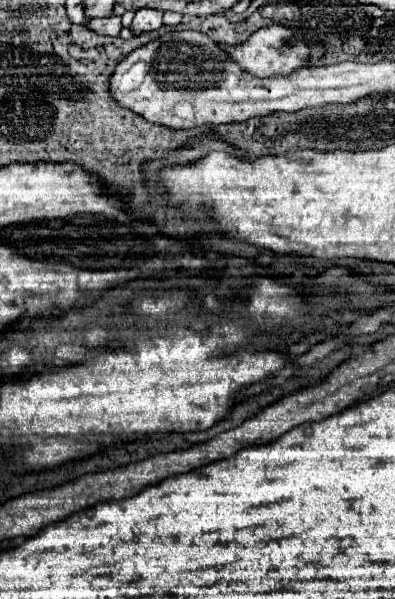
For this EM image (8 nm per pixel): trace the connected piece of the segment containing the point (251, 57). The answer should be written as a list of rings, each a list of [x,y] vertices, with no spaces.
[[[271,25],[263,27],[257,33],[253,33],[243,45],[237,47],[223,47],[229,57],[241,65],[241,69],[247,69],[251,75],[257,77],[273,77],[273,75],[289,75],[297,69],[307,65],[307,59],[311,55],[311,49],[305,41],[301,41],[289,27],[285,25]]]

